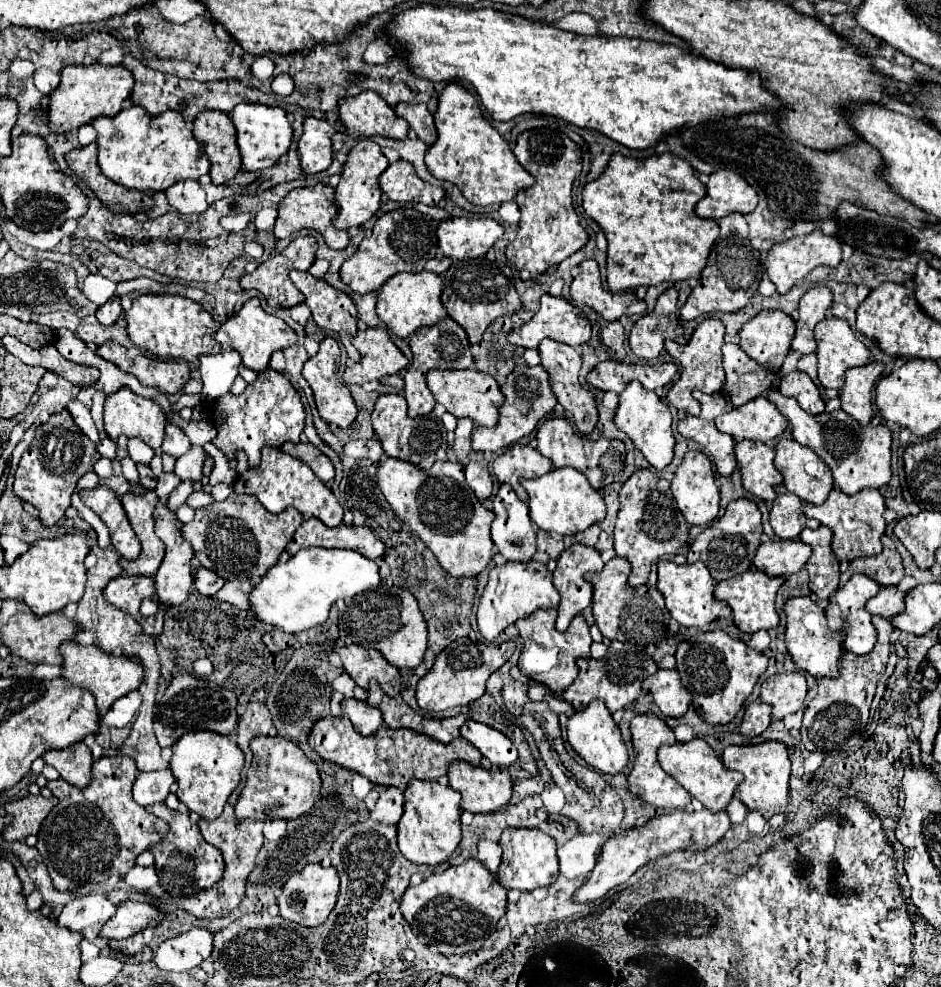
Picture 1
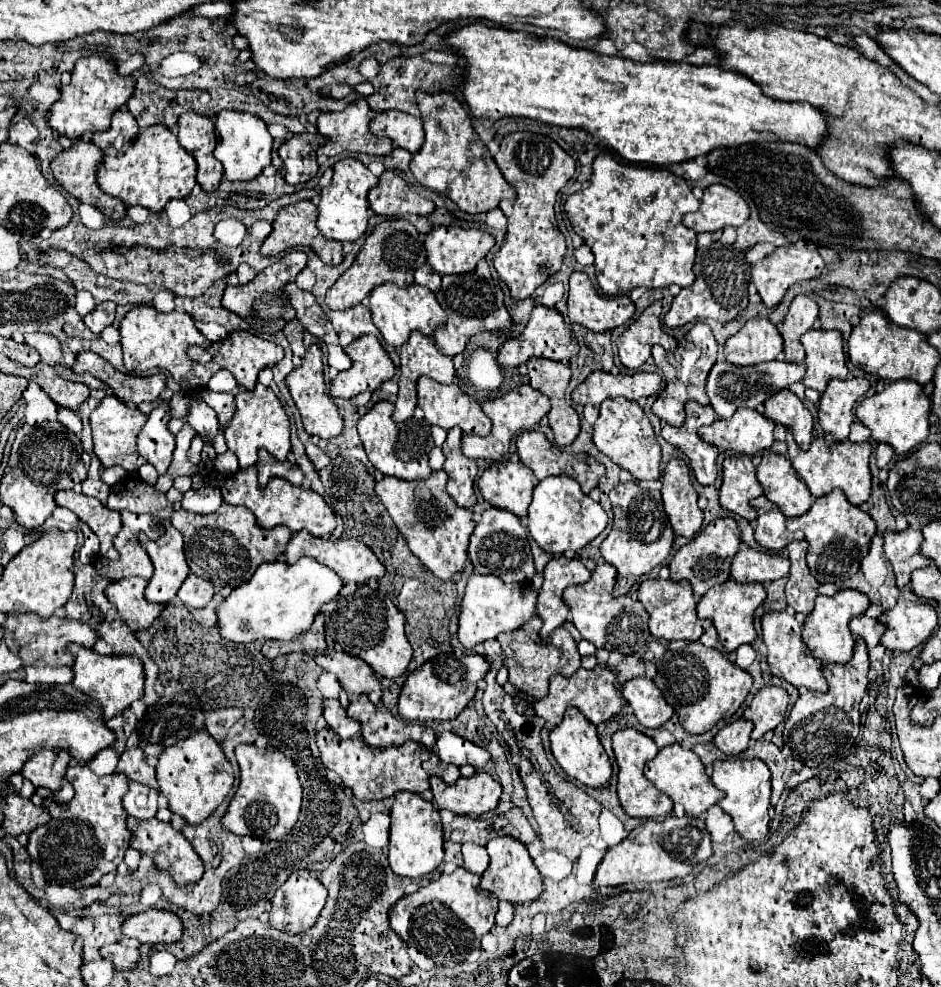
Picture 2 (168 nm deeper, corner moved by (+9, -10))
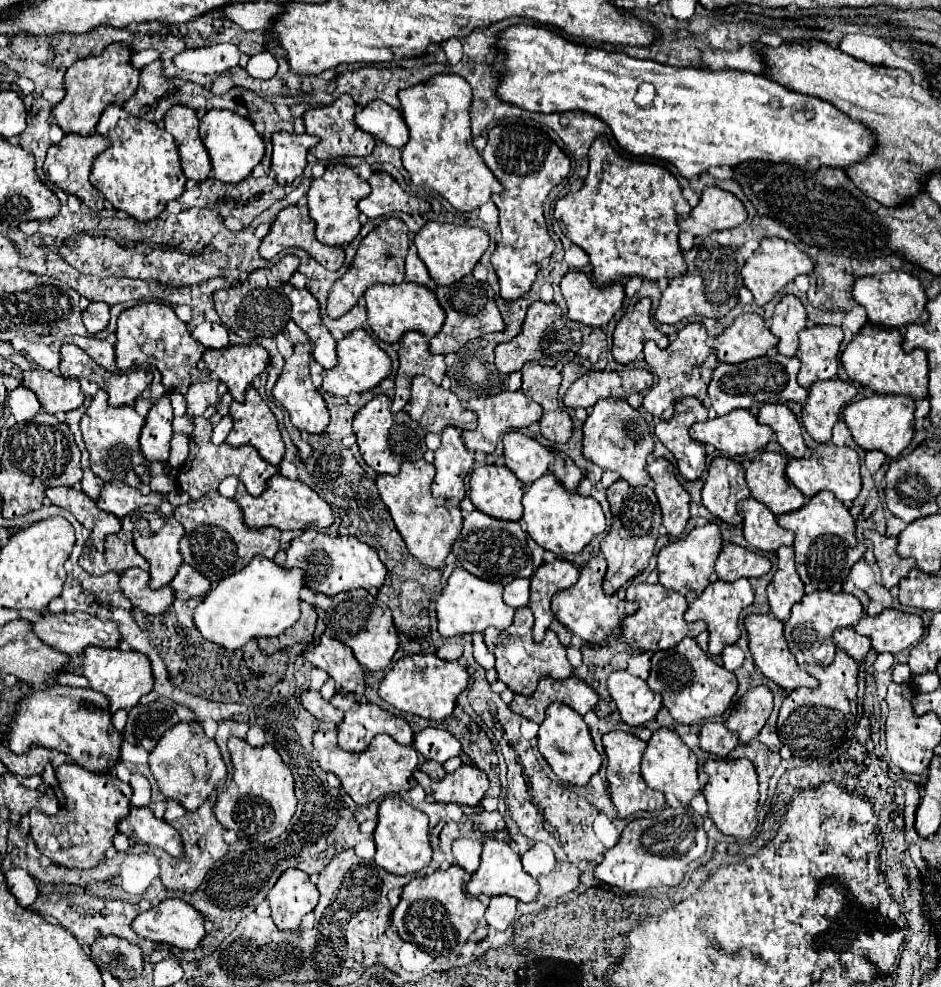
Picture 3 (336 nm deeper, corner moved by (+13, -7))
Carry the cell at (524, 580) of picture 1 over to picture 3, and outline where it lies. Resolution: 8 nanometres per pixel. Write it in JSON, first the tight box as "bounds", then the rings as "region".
{"bounds":[434,566,516,638],"region":[[[456,566],[454,572],[450,574],[448,582],[444,584],[442,592],[434,600],[440,636],[452,638],[452,636],[460,636],[460,634],[484,632],[490,626],[494,626],[498,630],[504,630],[506,626],[510,626],[516,610],[502,602],[502,592],[504,592],[502,584],[480,580],[480,578],[468,574],[464,568]]]}

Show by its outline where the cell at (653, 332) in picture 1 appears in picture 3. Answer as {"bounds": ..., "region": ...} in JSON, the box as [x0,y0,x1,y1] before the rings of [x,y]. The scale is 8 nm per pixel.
{"bounds":[612,298,670,364],"region":[[[642,298],[628,310],[616,324],[614,330],[614,346],[612,356],[618,364],[630,364],[642,352],[646,340],[654,340],[660,348],[666,348],[670,342],[668,338],[654,326],[650,316],[650,300]]]}

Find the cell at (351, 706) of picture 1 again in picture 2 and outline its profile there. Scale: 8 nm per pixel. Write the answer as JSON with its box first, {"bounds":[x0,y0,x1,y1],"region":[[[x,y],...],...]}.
{"bounds":[324,699,362,739],"region":[[[326,699],[324,701],[324,717],[326,717],[328,725],[342,739],[350,739],[350,737],[358,737],[360,735],[362,725],[346,715],[346,709],[342,709],[342,705],[338,703],[338,699]]]}

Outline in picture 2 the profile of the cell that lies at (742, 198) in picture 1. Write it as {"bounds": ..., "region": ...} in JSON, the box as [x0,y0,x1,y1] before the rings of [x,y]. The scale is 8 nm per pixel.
{"bounds":[684,185,750,233],"region":[[[710,185],[704,189],[700,209],[684,215],[684,225],[698,233],[718,231],[726,225],[740,227],[746,223],[748,215],[750,209],[736,191],[726,185]]]}

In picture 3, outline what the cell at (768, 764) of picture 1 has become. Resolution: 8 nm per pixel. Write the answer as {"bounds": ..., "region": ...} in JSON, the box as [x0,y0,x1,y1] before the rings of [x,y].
{"bounds":[704,758,758,838],"region":[[[748,758],[740,760],[708,760],[704,764],[708,774],[708,784],[704,786],[704,796],[708,802],[708,816],[714,820],[716,828],[732,838],[748,838],[756,828],[756,806],[758,806],[758,780],[756,770]]]}

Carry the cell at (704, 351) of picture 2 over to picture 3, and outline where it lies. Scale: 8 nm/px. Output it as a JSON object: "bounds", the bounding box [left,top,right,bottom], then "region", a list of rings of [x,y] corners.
{"bounds":[642,322,718,420],"region":[[[700,322],[688,324],[678,332],[678,338],[668,346],[668,348],[658,348],[656,342],[646,342],[644,346],[644,356],[648,366],[654,370],[654,374],[658,376],[658,384],[654,384],[650,388],[650,392],[644,396],[642,400],[642,408],[646,412],[650,412],[652,416],[658,416],[660,420],[668,420],[674,414],[674,404],[680,398],[686,396],[694,396],[700,402],[706,398],[706,390],[712,378],[712,372],[718,364],[718,358],[712,350],[712,346],[708,346],[708,334],[706,328]]]}

